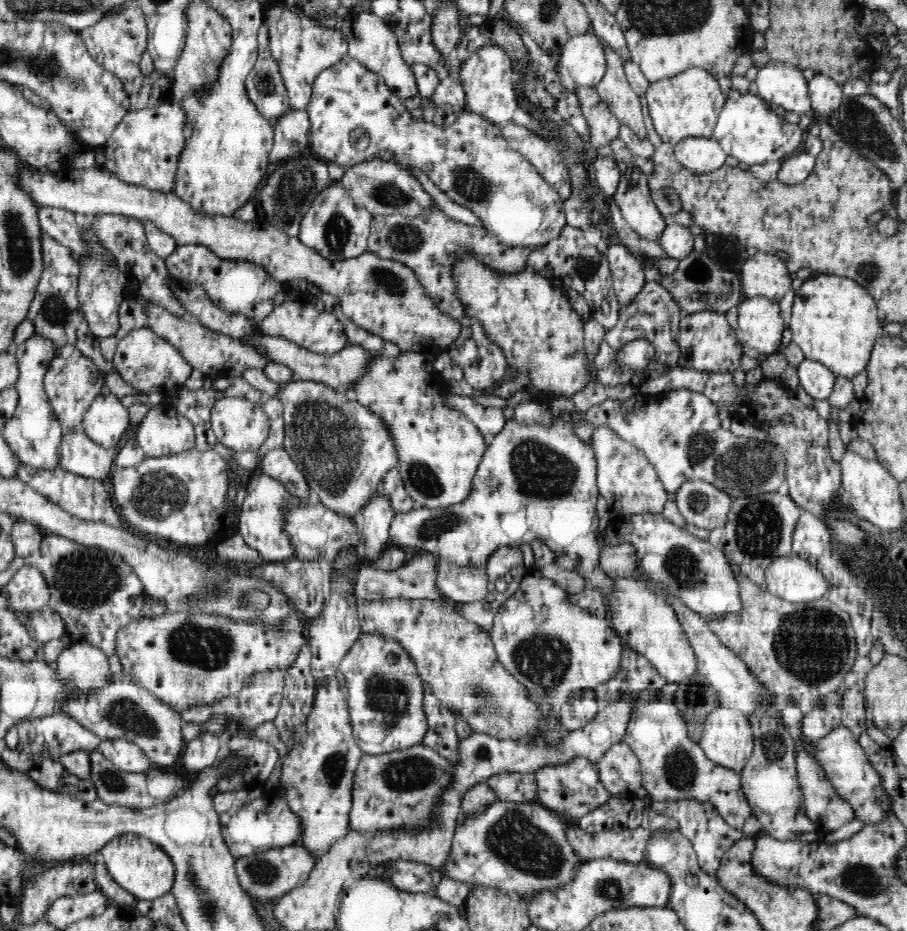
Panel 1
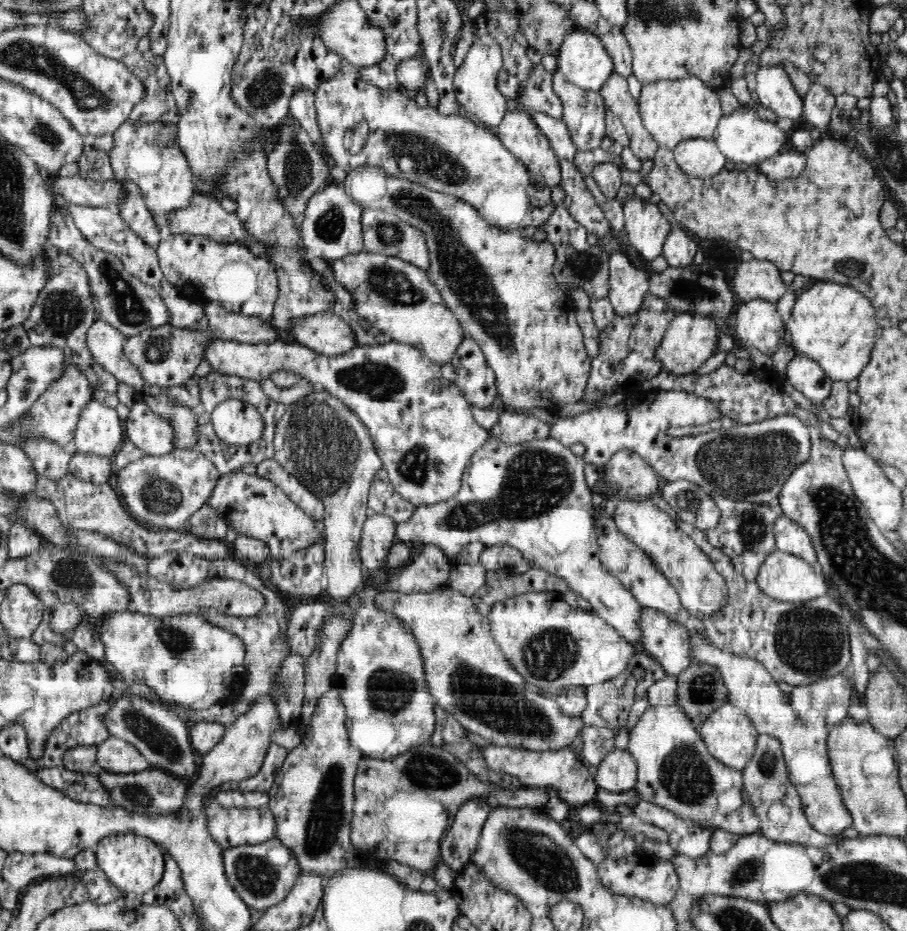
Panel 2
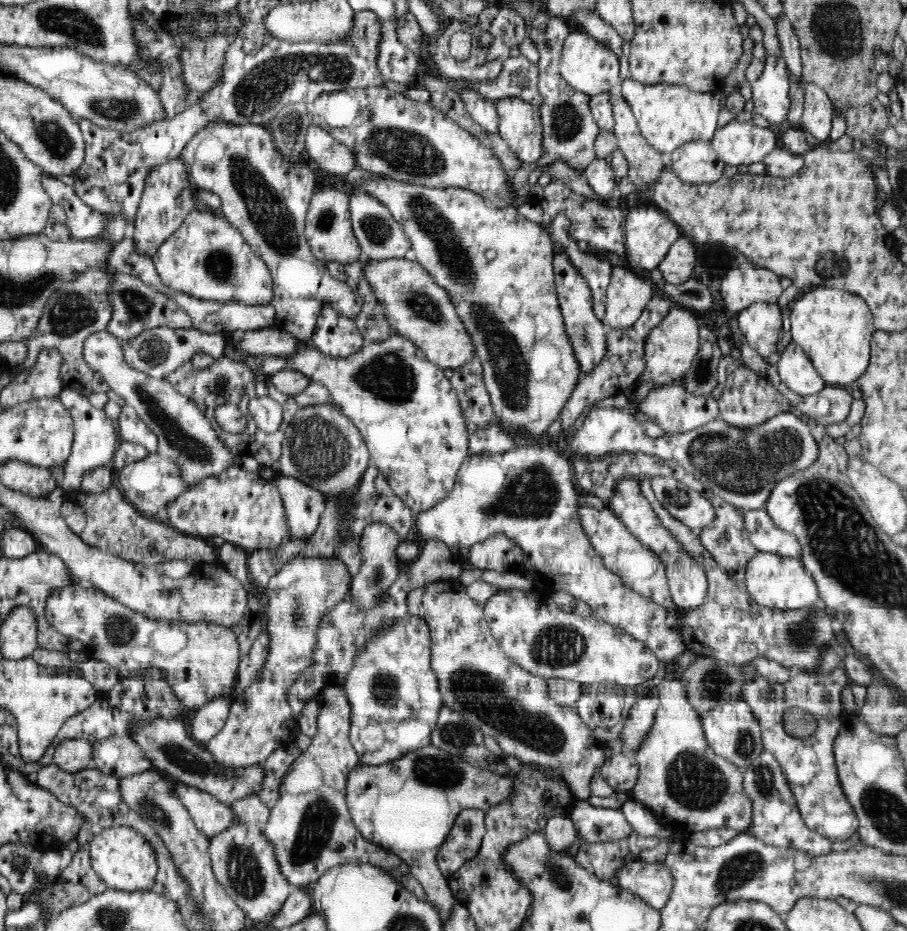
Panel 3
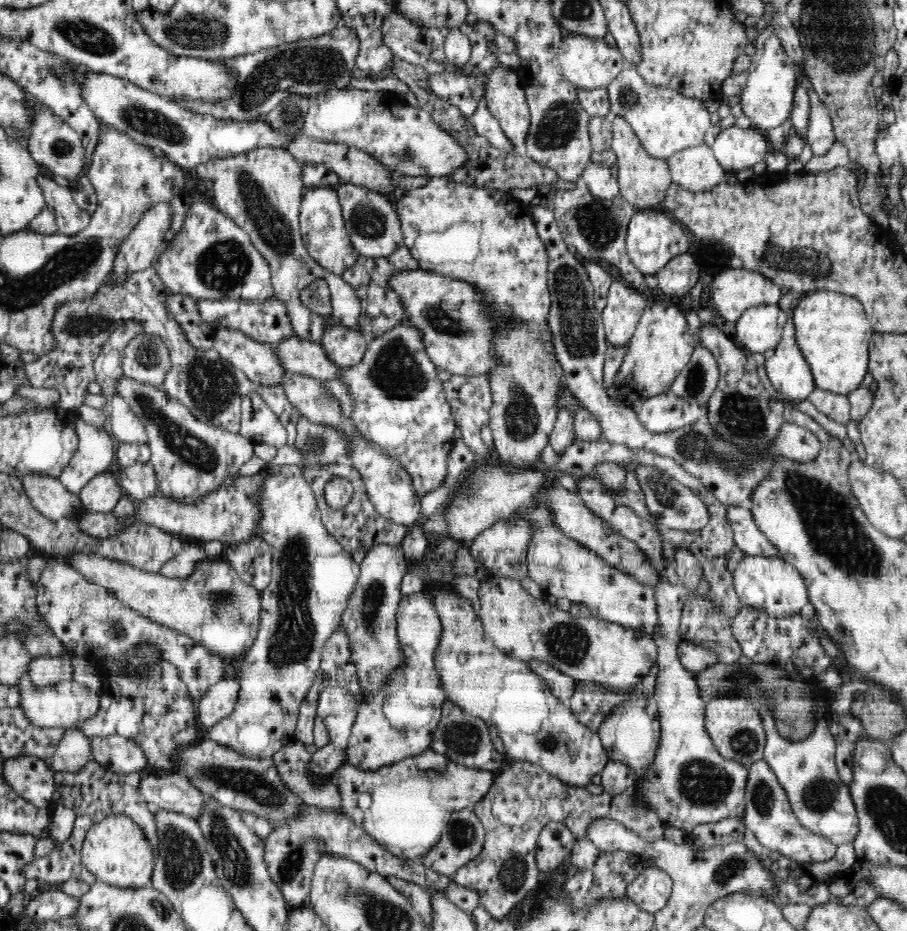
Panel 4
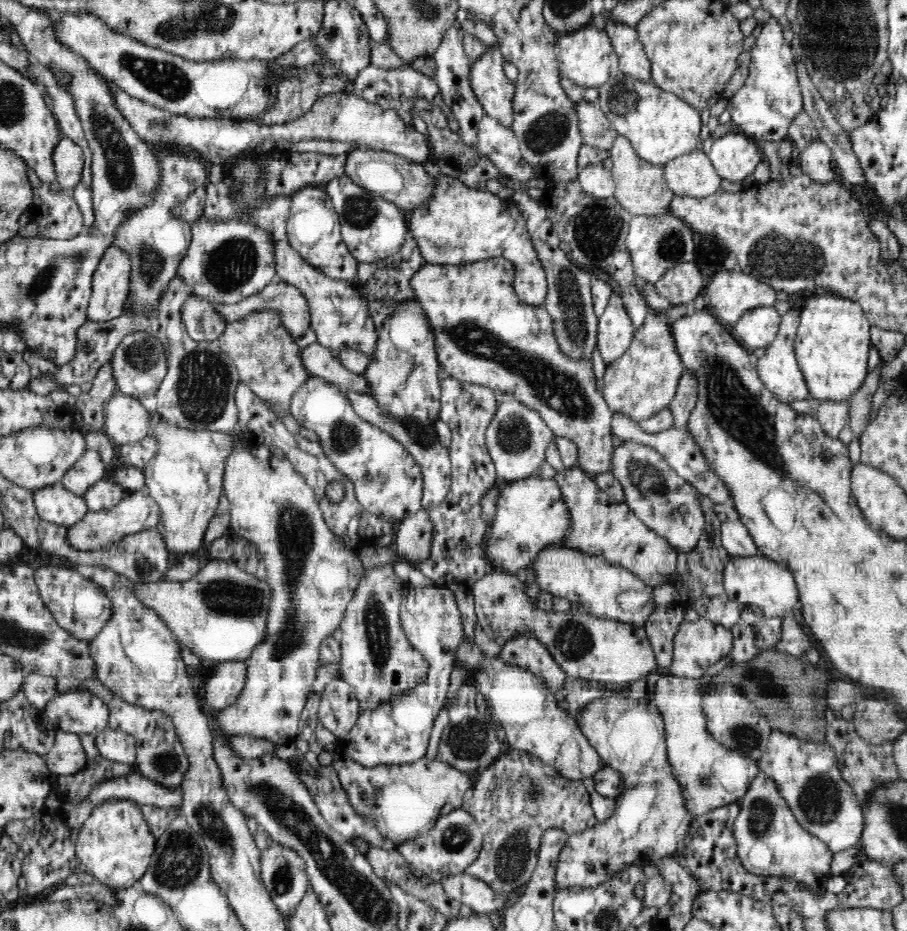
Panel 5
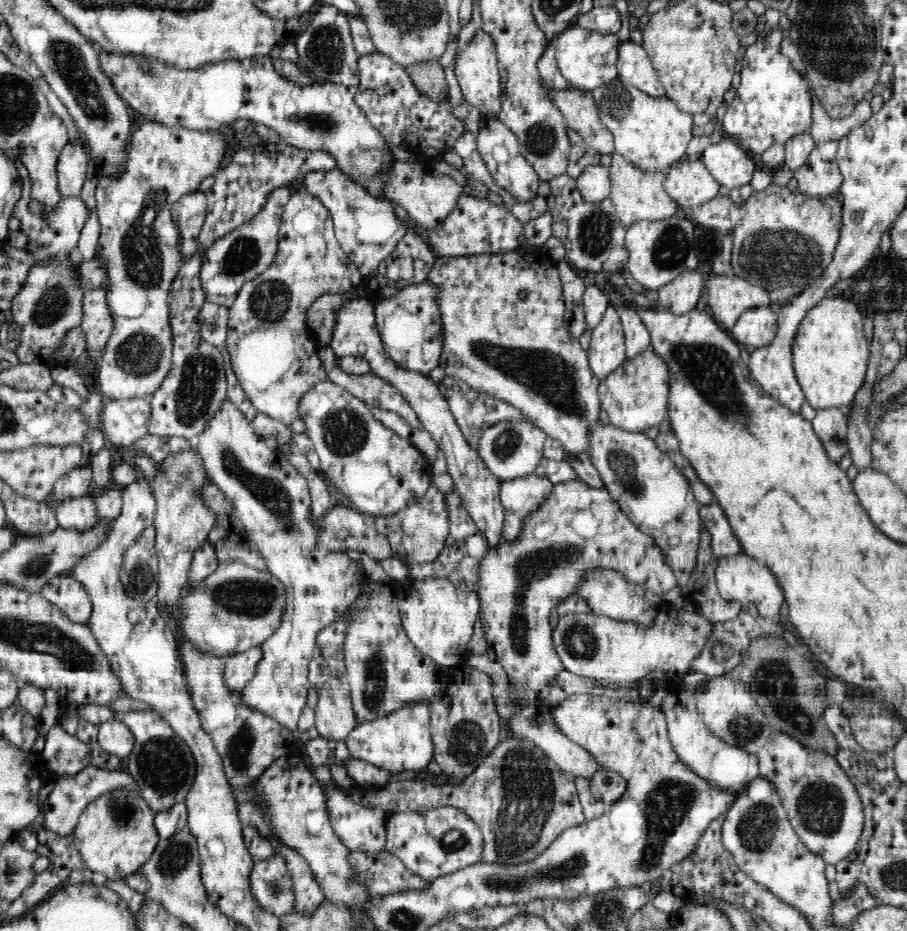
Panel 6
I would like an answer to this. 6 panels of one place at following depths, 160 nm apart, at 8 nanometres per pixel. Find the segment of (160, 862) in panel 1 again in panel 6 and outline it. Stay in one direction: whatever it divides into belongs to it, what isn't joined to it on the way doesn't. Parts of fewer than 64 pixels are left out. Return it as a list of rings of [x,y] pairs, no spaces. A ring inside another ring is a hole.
[[[116,789],[96,798],[80,816],[73,832],[74,844],[86,868],[106,875],[108,881],[124,881],[152,856],[159,843],[155,814],[132,789]]]

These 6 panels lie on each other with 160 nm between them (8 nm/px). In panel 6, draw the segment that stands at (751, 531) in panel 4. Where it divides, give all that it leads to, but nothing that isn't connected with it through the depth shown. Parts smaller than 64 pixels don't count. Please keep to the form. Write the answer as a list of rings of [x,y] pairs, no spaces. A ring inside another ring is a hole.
[[[718,502],[699,507],[702,525],[707,528],[712,552],[717,557],[727,557],[742,552],[742,544],[736,539],[735,531],[728,522],[722,505]]]

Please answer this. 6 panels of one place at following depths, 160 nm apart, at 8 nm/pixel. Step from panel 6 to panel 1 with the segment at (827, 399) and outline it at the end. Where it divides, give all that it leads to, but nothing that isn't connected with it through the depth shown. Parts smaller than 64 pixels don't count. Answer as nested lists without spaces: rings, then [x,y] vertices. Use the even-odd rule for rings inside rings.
[[[839,275],[807,278],[795,294],[791,315],[792,341],[800,346],[806,359],[821,362],[837,377],[852,378],[862,372],[877,339],[883,335],[872,296],[860,284]]]

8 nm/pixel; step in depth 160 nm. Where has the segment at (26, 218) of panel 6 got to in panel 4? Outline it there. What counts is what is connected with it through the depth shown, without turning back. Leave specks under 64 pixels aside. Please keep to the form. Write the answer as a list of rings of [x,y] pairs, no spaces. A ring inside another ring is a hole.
[[[43,175],[38,176],[37,179],[47,202],[46,208],[51,208],[54,213],[57,232],[72,236],[84,230],[90,222],[91,214],[74,202],[69,187],[62,187],[54,179]]]

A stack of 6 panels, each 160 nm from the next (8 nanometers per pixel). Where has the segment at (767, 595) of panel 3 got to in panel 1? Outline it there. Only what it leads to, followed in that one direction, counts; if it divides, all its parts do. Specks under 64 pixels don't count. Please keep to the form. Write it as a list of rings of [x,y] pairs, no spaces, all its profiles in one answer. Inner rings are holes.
[[[792,552],[768,565],[764,587],[788,602],[807,603],[826,597],[829,584],[818,568]]]

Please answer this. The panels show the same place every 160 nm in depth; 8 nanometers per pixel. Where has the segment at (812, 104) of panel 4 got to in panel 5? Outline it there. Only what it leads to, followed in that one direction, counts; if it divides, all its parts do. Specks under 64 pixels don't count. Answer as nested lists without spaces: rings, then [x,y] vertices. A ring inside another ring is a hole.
[[[819,138],[813,139],[800,153],[800,168],[803,174],[819,182],[826,182],[830,178],[836,178],[840,171],[836,165],[832,165],[831,148]]]

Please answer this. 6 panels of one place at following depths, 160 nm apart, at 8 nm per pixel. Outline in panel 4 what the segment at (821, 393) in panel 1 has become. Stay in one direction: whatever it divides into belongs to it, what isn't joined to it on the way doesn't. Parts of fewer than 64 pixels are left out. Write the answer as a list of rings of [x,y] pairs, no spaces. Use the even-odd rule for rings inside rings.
[[[792,318],[784,326],[774,355],[765,359],[765,369],[774,389],[791,398],[792,402],[807,400],[815,390],[815,378],[797,345]]]

